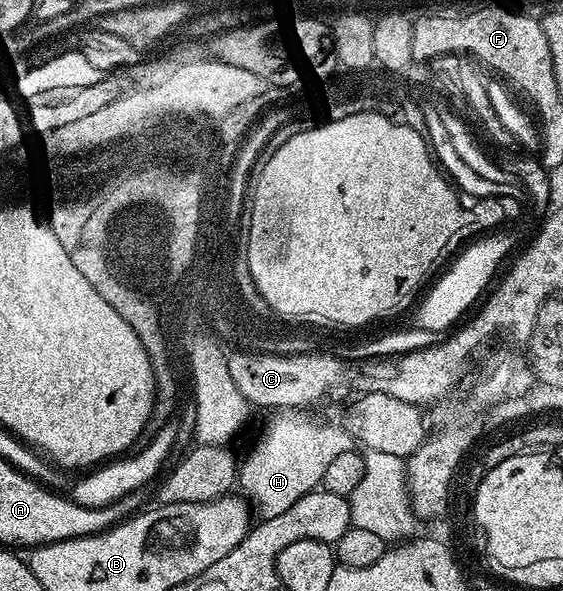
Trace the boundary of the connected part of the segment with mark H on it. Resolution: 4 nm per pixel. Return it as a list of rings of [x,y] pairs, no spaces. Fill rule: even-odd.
[[[303,412],[280,413],[276,417],[279,419],[264,432],[263,439],[256,444],[255,451],[244,462],[242,459],[241,465],[238,467],[238,489],[244,490],[240,491],[249,499],[254,513],[260,519],[281,516],[281,512],[285,512],[285,508],[297,504],[297,500],[301,500],[301,496],[305,496],[322,483],[325,468],[329,468],[330,462],[335,457],[341,456],[341,452],[349,452],[353,449],[351,434],[342,425],[326,426],[323,422],[314,422],[313,419],[306,418],[305,415],[306,413]]]

